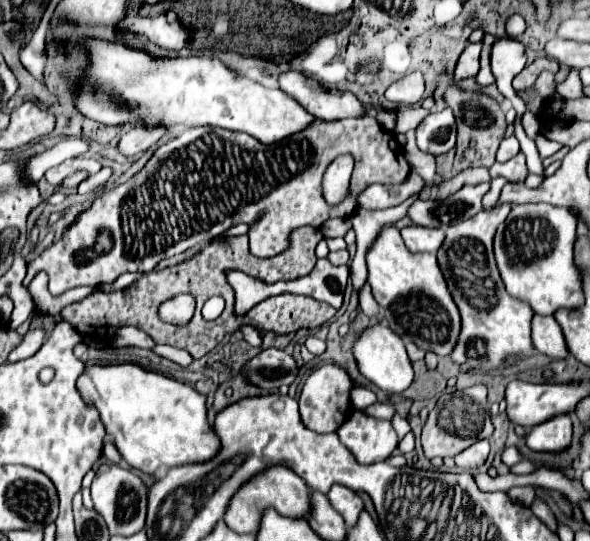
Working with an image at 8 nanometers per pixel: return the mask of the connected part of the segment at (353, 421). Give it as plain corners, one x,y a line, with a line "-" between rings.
354,411
346,417
338,437
352,451
358,463
364,465
386,461
398,447
398,437
390,421
368,417
362,411

